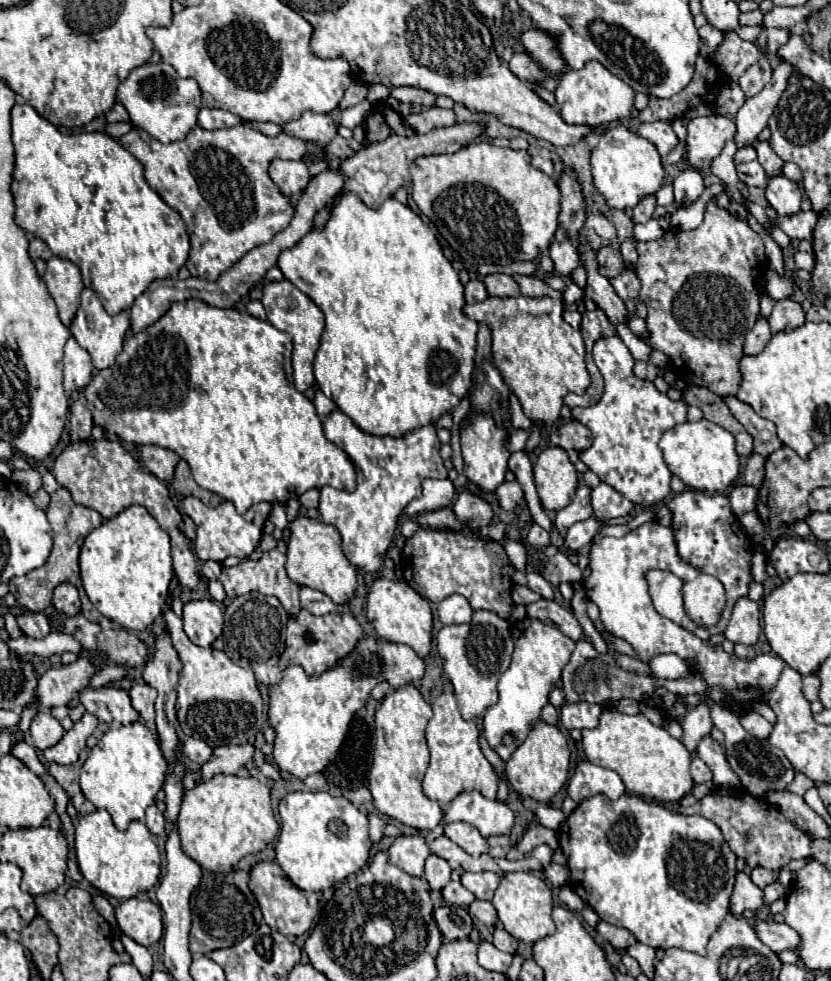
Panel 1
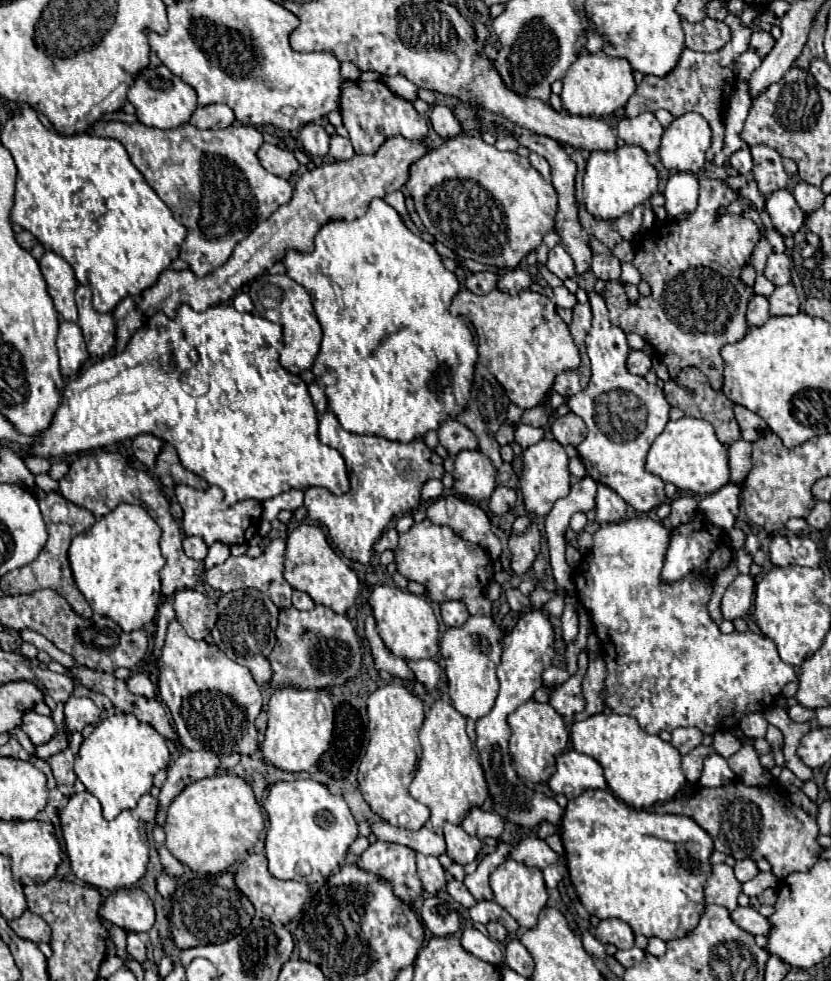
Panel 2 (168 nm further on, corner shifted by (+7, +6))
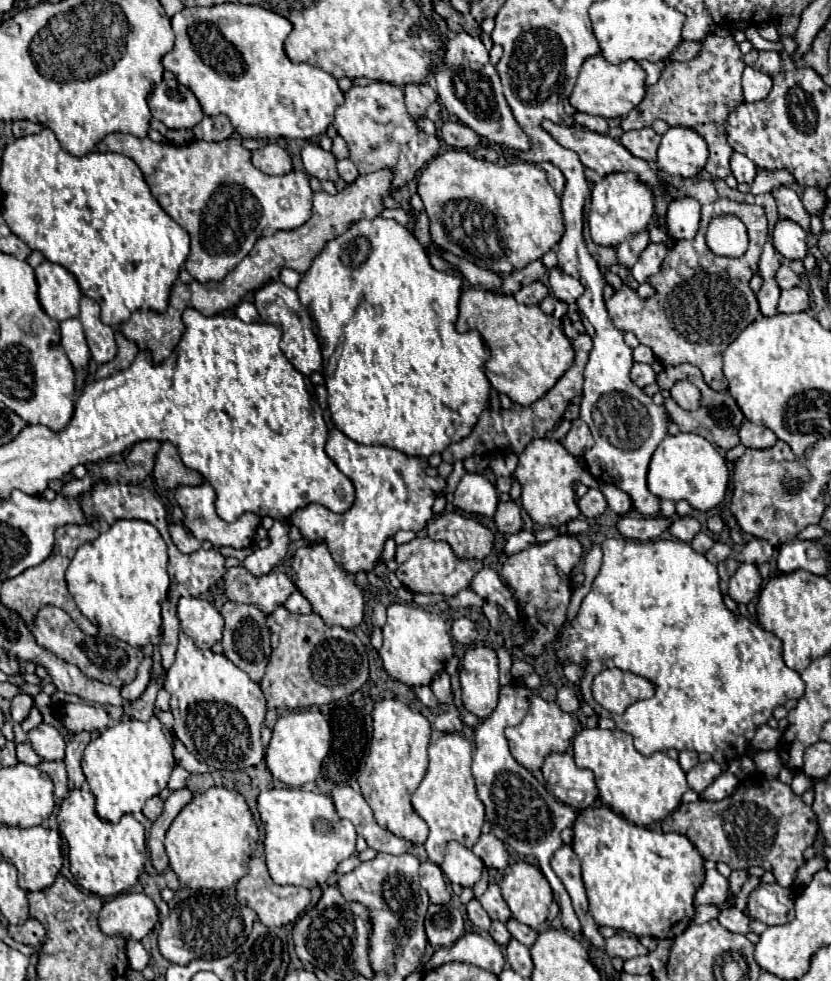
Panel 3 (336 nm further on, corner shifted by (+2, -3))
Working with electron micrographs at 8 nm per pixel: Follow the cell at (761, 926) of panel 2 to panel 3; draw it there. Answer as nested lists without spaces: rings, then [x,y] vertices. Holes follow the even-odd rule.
[[[736,906],[722,910],[722,912],[718,914],[718,922],[720,922],[726,930],[736,932],[736,934],[748,934],[748,932],[750,932],[750,926],[748,926],[748,924],[750,924],[750,918],[748,918],[744,912],[740,912]]]

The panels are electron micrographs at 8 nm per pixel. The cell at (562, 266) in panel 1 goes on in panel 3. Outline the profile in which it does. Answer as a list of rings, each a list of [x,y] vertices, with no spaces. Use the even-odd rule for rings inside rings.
[[[558,268],[550,270],[550,288],[552,288],[552,296],[566,302],[566,304],[576,302],[584,292],[584,288],[578,280],[574,280],[572,276],[566,276]]]

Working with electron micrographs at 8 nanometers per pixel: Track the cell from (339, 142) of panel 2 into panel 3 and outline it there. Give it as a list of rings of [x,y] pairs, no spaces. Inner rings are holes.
[[[344,158],[338,162],[338,174],[342,180],[346,180],[346,184],[352,184],[358,178],[358,168],[354,168],[354,164],[348,158]]]

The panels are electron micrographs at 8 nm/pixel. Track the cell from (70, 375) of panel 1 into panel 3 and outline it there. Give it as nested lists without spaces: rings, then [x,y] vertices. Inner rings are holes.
[[[70,318],[60,322],[60,332],[62,332],[62,346],[66,350],[68,360],[72,362],[74,370],[86,368],[90,362],[90,350],[82,332],[82,324],[78,318]]]

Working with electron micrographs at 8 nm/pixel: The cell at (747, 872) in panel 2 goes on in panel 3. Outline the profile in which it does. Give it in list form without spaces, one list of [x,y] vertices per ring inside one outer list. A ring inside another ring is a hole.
[[[732,870],[730,878],[728,878],[728,882],[730,882],[730,892],[732,892],[732,894],[738,894],[740,888],[742,888],[742,884],[744,884],[746,880],[748,880],[748,872],[746,872],[746,870]]]

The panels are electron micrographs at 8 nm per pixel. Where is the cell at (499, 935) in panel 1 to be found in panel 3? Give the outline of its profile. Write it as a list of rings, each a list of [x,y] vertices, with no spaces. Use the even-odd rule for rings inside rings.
[[[494,920],[488,932],[490,932],[490,936],[492,936],[500,946],[506,946],[506,944],[508,944],[508,940],[510,940],[510,932],[508,932],[506,924],[504,924],[504,922],[500,922],[500,920]]]

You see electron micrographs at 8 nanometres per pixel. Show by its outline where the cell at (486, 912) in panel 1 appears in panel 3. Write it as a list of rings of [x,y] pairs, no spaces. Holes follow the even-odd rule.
[[[514,918],[508,920],[506,926],[508,926],[508,932],[512,934],[512,938],[516,938],[518,942],[522,942],[524,946],[532,946],[532,944],[536,942],[536,938],[538,938],[538,930],[530,928],[530,926],[526,926],[526,924],[520,924],[520,922],[514,920]]]

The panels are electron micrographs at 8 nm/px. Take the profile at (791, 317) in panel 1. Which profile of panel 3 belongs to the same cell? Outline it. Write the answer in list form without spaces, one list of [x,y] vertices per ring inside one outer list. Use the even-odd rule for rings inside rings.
[[[794,286],[790,290],[782,290],[780,302],[778,302],[778,312],[794,314],[794,312],[806,312],[808,308],[810,308],[810,296],[804,288]]]

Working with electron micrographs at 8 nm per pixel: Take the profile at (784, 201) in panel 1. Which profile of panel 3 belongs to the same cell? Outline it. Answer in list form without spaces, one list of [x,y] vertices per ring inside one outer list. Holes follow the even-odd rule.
[[[780,220],[776,224],[774,234],[772,234],[772,242],[774,242],[774,248],[786,260],[804,260],[808,254],[806,232],[790,220]]]

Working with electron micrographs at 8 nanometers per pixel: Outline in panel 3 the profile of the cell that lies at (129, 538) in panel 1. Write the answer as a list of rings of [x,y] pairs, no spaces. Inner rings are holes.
[[[118,520],[110,526],[110,530],[102,532],[94,542],[88,542],[78,548],[66,570],[68,590],[78,604],[80,612],[98,626],[100,632],[114,636],[118,640],[128,642],[130,646],[146,646],[152,638],[160,636],[160,602],[166,600],[166,592],[170,586],[168,578],[168,552],[160,532],[144,520]]]

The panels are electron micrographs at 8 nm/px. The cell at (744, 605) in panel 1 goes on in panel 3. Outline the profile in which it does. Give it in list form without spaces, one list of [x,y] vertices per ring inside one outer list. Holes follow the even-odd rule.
[[[740,564],[740,568],[730,578],[730,596],[738,604],[748,604],[760,590],[762,578],[756,564]]]

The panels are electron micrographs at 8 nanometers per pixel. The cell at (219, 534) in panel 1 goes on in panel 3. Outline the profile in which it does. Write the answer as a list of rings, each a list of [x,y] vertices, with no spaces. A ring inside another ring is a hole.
[[[200,484],[200,486],[178,486],[176,492],[176,502],[180,504],[182,512],[184,512],[184,526],[198,538],[198,540],[208,540],[212,542],[216,548],[222,548],[222,546],[232,546],[232,548],[250,548],[252,540],[254,540],[254,534],[256,534],[256,528],[260,524],[260,518],[254,516],[252,512],[246,512],[242,514],[234,524],[228,524],[224,522],[218,514],[216,514],[216,508],[214,508],[214,500],[216,500],[216,492],[212,490],[210,484]]]

